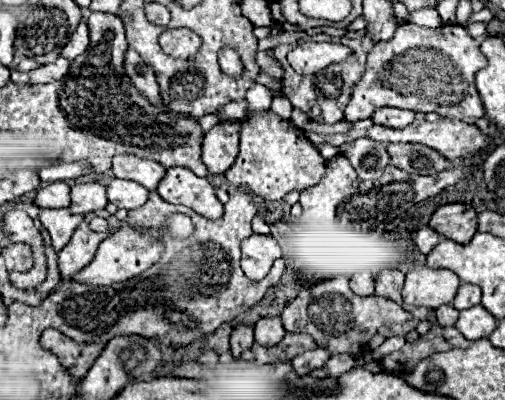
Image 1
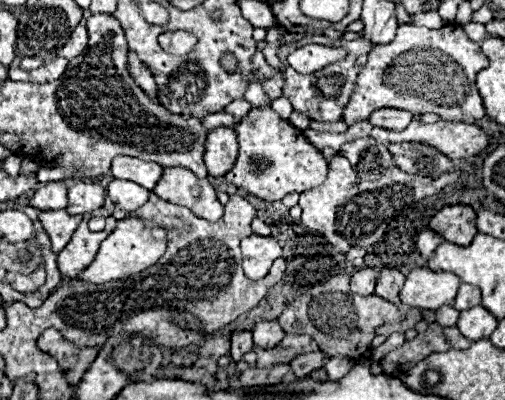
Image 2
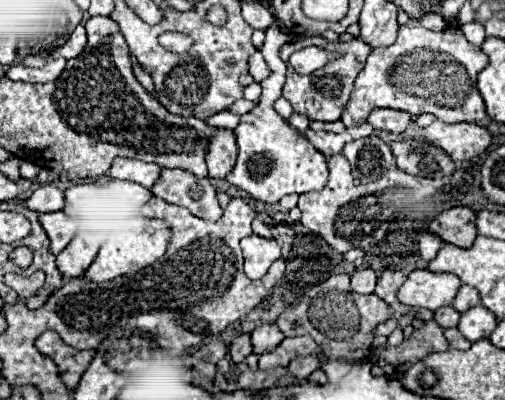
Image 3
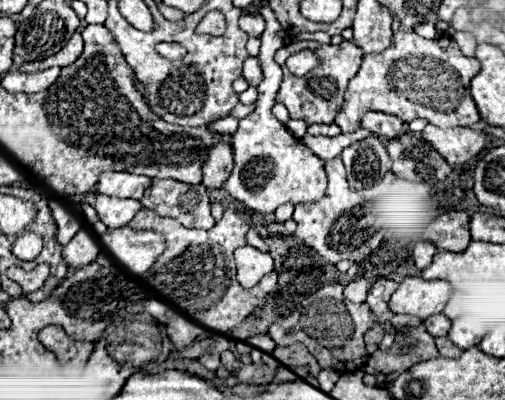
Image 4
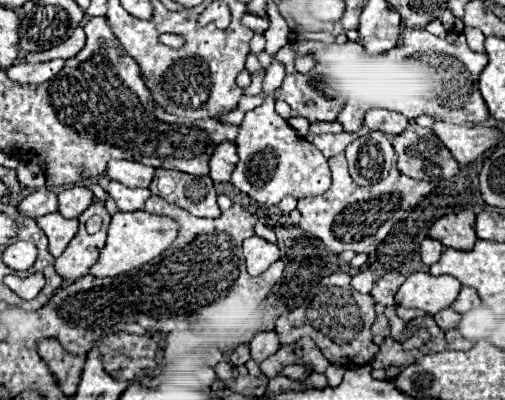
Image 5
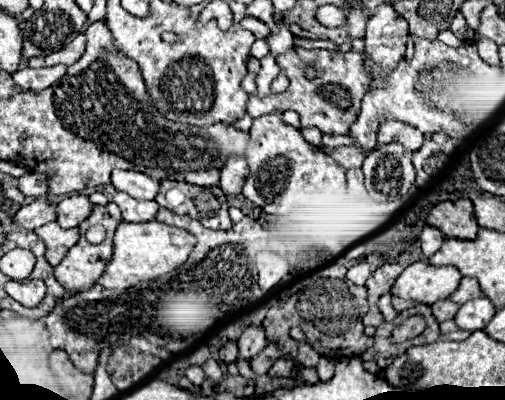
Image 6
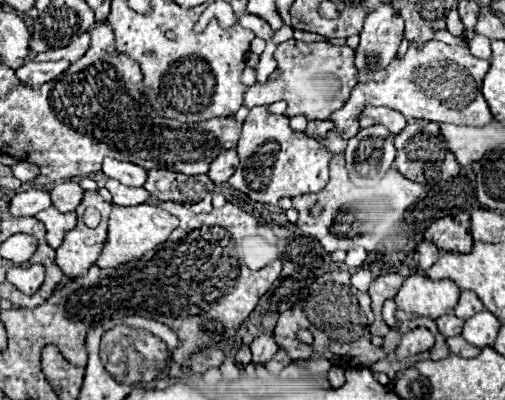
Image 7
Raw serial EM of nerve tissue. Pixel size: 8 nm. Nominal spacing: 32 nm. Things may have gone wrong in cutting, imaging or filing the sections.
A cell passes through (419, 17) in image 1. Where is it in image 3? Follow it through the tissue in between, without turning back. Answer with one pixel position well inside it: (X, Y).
(433, 22)

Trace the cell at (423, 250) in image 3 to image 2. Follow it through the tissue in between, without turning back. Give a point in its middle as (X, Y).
(428, 242)

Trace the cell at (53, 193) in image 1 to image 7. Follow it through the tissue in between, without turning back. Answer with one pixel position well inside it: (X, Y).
(25, 204)

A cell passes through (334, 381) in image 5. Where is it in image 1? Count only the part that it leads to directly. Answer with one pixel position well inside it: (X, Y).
(339, 365)

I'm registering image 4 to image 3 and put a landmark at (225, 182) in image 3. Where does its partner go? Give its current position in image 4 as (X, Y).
(220, 190)

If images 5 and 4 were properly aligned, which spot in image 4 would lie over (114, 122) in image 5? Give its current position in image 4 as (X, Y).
(108, 132)

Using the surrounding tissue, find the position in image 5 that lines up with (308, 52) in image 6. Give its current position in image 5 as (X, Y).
(303, 45)

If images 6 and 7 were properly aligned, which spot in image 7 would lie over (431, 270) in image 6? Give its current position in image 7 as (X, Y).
(430, 281)

